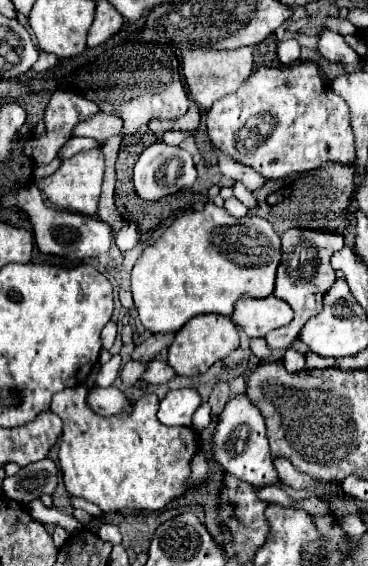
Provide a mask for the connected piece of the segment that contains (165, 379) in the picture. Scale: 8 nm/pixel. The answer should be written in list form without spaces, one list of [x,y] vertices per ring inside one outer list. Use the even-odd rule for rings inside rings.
[[[152,360],[152,362],[148,364],[148,370],[146,370],[146,374],[142,376],[142,380],[150,382],[150,384],[168,384],[168,382],[174,380],[176,376],[178,376],[178,374],[176,374],[172,368],[168,368],[166,362],[162,362],[162,360]]]

